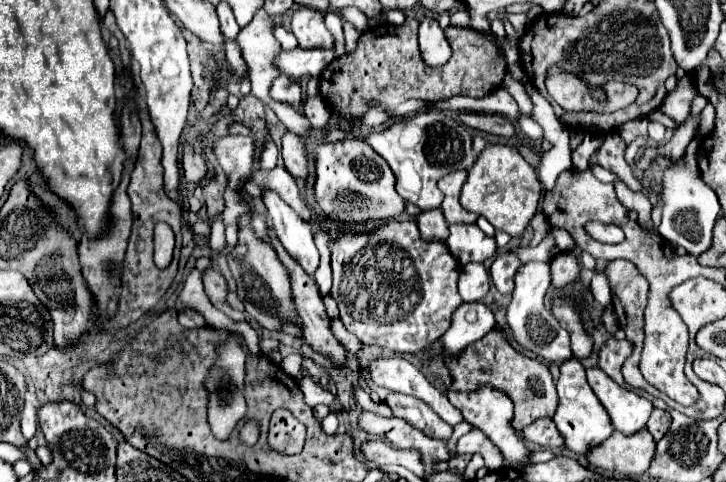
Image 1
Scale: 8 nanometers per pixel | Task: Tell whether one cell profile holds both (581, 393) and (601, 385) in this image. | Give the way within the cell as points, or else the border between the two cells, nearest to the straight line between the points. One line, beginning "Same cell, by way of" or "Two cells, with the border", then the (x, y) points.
Two cells, with the border (585, 369), (588, 383), (596, 397), (600, 400), (600, 403), (606, 408), (615, 430)

